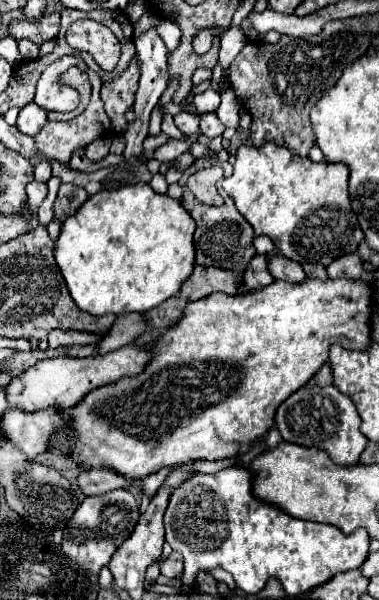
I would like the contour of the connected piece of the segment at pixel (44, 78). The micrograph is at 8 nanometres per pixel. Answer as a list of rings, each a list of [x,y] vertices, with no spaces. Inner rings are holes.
[[[62,56],[52,62],[40,76],[36,84],[34,102],[47,111],[70,112],[79,104],[79,93],[70,86],[58,84],[58,76],[70,68],[72,64],[80,64],[78,56]]]

